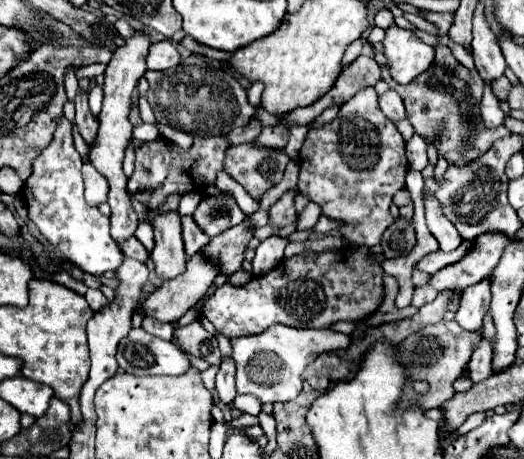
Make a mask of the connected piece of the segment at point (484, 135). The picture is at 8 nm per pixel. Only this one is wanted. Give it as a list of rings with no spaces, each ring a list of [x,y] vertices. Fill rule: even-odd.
[[[436,45],[436,59],[428,71],[418,75],[412,83],[400,85],[390,75],[388,69],[382,67],[382,79],[400,93],[406,107],[406,117],[412,123],[414,131],[422,137],[432,139],[434,131],[442,131],[442,137],[438,139],[436,147],[446,157],[448,163],[468,163],[476,157],[480,157],[492,143],[500,137],[508,137],[508,129],[504,125],[496,129],[484,127],[480,119],[480,99],[484,91],[484,81],[480,79],[478,71],[466,69],[458,63],[458,59],[452,55],[452,49],[446,45]]]

